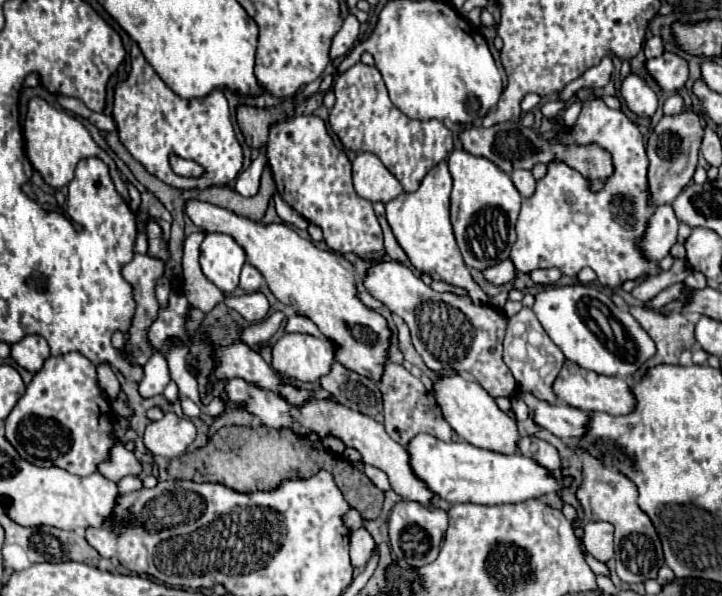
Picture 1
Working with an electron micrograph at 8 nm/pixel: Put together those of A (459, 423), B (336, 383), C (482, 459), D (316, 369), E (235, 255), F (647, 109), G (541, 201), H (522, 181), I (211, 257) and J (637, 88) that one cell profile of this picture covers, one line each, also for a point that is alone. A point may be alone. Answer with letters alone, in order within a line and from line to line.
A
B
C
D
E I
F J
G
H

